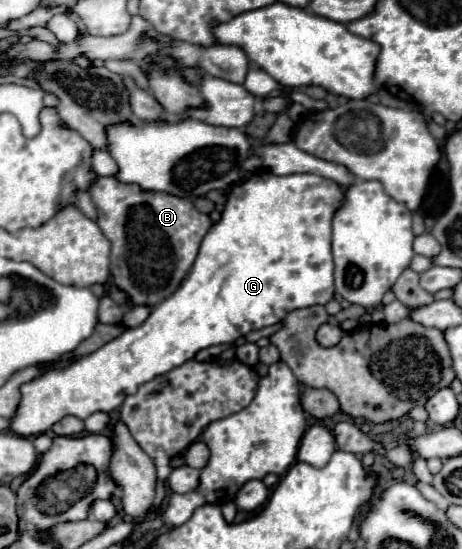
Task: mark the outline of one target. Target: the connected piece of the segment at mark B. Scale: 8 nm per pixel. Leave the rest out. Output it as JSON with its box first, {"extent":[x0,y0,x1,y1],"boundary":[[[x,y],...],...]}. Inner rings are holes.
{"extent":[90,177,212,307],"boundary":[[[100,177],[92,185],[90,195],[98,209],[98,225],[112,243],[114,285],[126,293],[130,307],[156,307],[180,287],[196,259],[204,233],[212,227],[212,219],[200,213],[190,199],[144,191],[116,177]]]}

